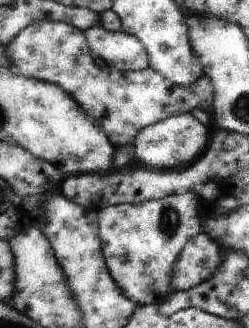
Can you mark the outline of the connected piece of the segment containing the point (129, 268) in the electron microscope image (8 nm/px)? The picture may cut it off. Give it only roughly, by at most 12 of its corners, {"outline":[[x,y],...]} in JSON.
{"outline":[[198,193],[100,211],[105,257],[138,306],[176,293],[205,232]]}

